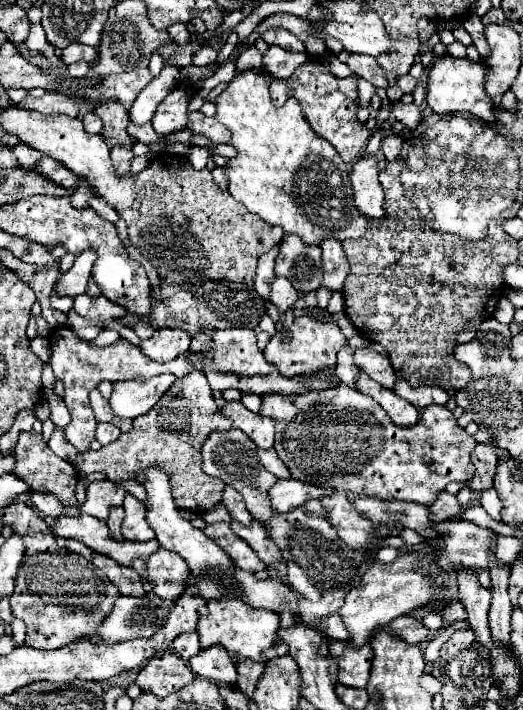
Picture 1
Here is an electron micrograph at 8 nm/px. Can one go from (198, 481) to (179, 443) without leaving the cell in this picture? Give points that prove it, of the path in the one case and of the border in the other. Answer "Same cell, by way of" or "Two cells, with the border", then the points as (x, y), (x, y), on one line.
Same cell, by way of (191, 462)

